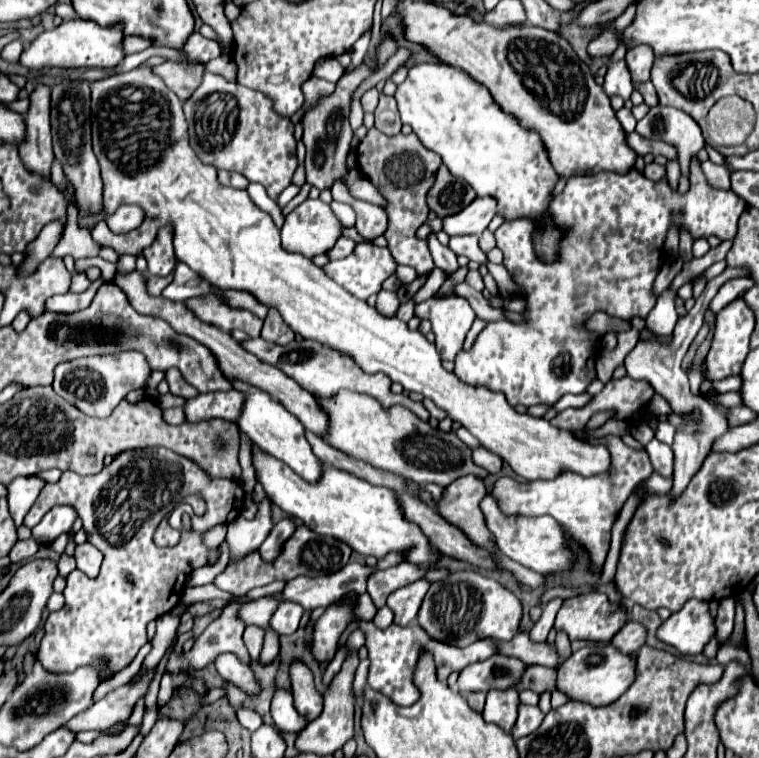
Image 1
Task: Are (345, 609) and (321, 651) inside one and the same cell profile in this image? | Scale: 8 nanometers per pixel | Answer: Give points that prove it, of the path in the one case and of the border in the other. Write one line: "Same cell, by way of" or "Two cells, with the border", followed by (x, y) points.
Same cell, by way of (323, 649)

